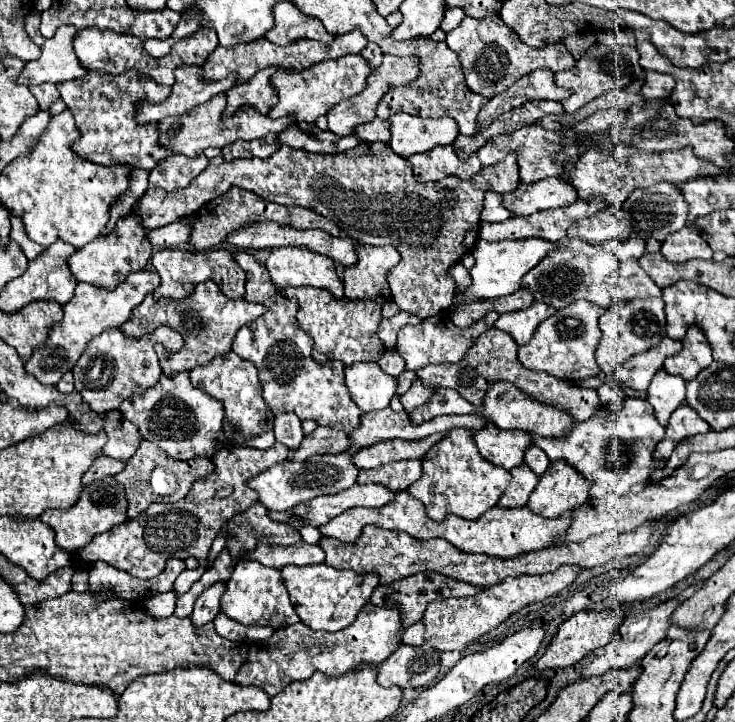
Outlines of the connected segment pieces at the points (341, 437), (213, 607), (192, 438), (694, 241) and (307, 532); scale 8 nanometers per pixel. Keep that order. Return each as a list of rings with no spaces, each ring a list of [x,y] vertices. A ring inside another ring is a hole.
[[[317,428],[313,434],[309,434],[301,448],[293,454],[293,460],[305,460],[313,454],[341,454],[353,448],[353,442],[349,440],[347,432],[339,432],[333,428]]]
[[[215,584],[213,588],[207,588],[195,602],[195,610],[191,614],[191,622],[195,628],[201,628],[207,622],[213,622],[219,614],[219,602],[225,592],[225,584]]]
[[[179,372],[179,376],[167,378],[165,374],[159,382],[141,396],[131,396],[121,404],[121,414],[137,424],[141,436],[145,440],[157,444],[167,452],[167,456],[175,460],[191,460],[195,456],[211,458],[213,452],[219,452],[227,446],[221,422],[223,422],[223,408],[211,396],[197,390],[189,382],[189,372]]]
[[[681,228],[681,230],[669,234],[661,242],[659,252],[665,260],[675,262],[675,264],[683,264],[693,258],[709,260],[713,256],[713,250],[709,248],[709,244],[691,228]]]
[[[303,526],[301,530],[301,538],[305,540],[305,542],[309,542],[309,544],[319,544],[319,540],[321,540],[321,532],[319,532],[319,528],[313,528],[313,526]]]

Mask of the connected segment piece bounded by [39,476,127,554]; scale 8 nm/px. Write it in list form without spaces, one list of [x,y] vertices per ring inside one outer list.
[[[107,476],[105,480],[97,480],[89,486],[85,486],[73,508],[69,508],[69,510],[47,510],[39,516],[39,520],[49,524],[55,530],[55,534],[57,534],[55,542],[59,544],[59,548],[73,554],[75,550],[89,544],[93,536],[109,532],[113,526],[123,524],[127,520],[125,488],[121,488],[121,484],[117,484],[117,480],[113,476]]]

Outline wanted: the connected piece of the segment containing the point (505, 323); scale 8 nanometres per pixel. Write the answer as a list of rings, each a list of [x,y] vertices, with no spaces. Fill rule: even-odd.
[[[535,302],[533,306],[529,306],[527,310],[521,312],[509,312],[509,314],[501,314],[499,320],[495,322],[495,326],[499,330],[505,330],[519,346],[527,344],[531,340],[531,336],[535,334],[537,326],[547,320],[549,316],[553,316],[555,310],[549,304],[543,302]]]

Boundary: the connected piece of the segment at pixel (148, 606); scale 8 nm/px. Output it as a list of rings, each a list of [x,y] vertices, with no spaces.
[[[167,592],[167,594],[157,594],[157,596],[151,596],[143,602],[143,608],[147,610],[149,616],[153,618],[165,618],[165,616],[171,616],[173,610],[175,610],[175,594],[173,592]]]

